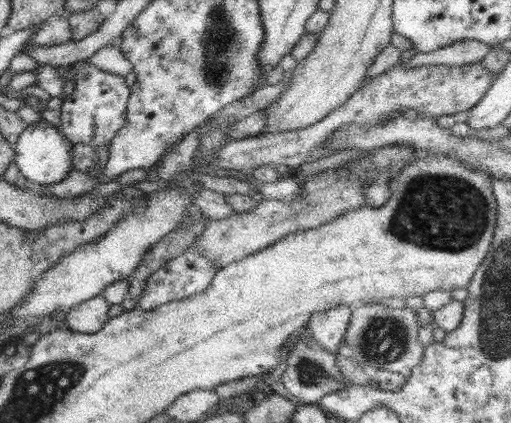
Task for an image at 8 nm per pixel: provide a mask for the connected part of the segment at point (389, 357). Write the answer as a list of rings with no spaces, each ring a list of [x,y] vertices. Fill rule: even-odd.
[[[379,303],[355,306],[351,312],[350,325],[347,328],[343,344],[350,348],[352,358],[357,359],[361,366],[369,370],[389,370],[407,377],[410,376],[411,370],[420,364],[424,355],[424,346],[417,338],[419,325],[416,312],[407,308],[388,308]]]

